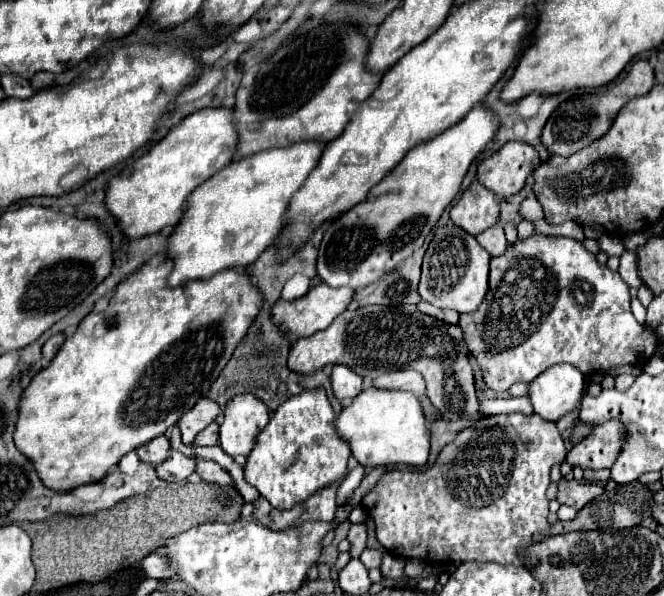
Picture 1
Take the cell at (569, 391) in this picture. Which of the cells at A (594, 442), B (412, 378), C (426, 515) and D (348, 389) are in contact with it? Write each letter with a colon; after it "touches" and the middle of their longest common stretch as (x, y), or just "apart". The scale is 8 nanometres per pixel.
A: apart
B: apart
C: touches (543, 417)
D: apart

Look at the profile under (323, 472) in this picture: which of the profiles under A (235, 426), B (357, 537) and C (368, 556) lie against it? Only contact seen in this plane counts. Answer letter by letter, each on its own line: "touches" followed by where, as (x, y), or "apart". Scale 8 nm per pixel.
A: touches (258, 435)
B: apart
C: apart

